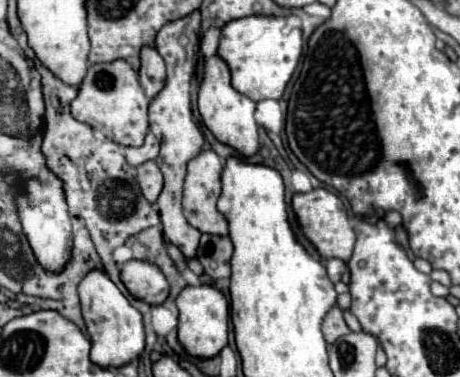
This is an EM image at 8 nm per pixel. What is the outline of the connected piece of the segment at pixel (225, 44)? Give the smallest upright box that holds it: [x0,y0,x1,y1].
[218,17,302,101]

